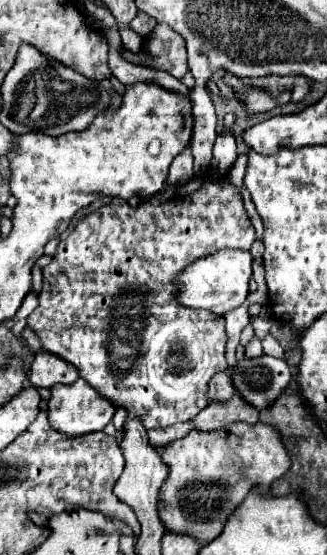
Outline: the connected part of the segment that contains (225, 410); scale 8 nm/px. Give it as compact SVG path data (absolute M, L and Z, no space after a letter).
M236 392L228 402L210 402L196 418L194 428L198 430L216 430L228 426L232 422L258 422L260 410L244 402L244 398Z

